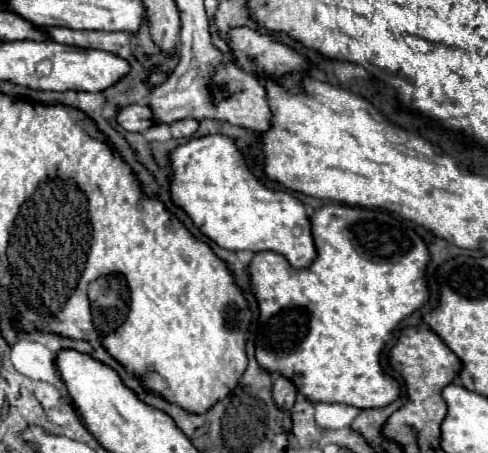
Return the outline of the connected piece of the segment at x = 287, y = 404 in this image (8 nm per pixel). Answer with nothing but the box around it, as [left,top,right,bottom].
[272,375,298,409]

